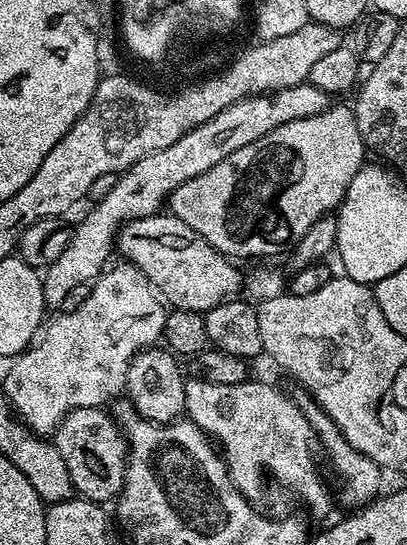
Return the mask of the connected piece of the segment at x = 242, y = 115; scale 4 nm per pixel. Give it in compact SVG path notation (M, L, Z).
M308 82L297 84L294 88L281 88L272 95L247 96L215 114L215 118L192 128L186 136L179 138L179 142L155 154L147 154L132 164L129 171L118 175L111 194L96 201L92 205L94 208L78 222L77 229L72 229L63 254L59 254L59 258L55 258L55 262L44 269L42 292L46 305L60 305L63 297L74 286L89 284L106 271L110 263L109 255L114 255L117 234L123 224L158 215L166 207L170 194L183 186L183 182L211 170L211 166L219 166L223 158L235 154L235 150L243 150L243 146L275 130L275 126L319 114L330 103L326 92Z

